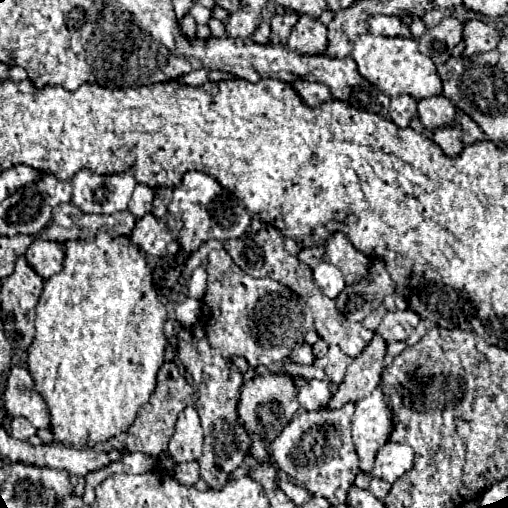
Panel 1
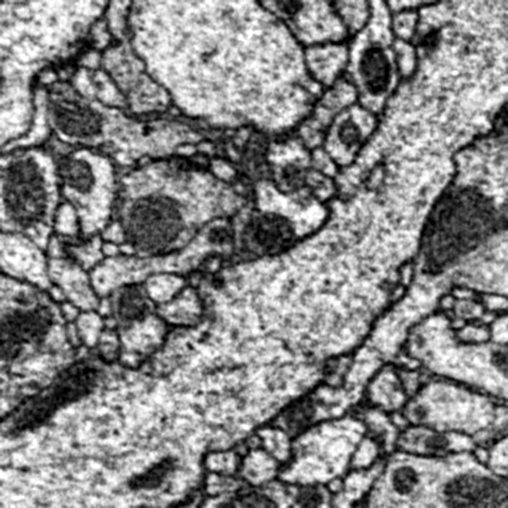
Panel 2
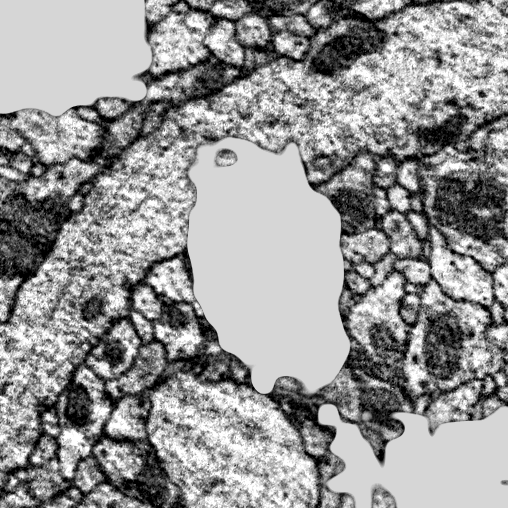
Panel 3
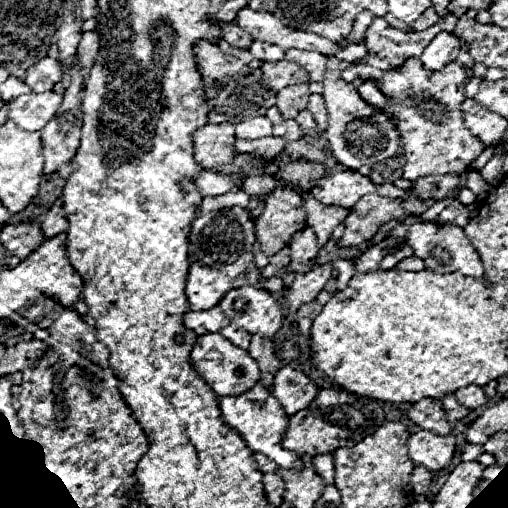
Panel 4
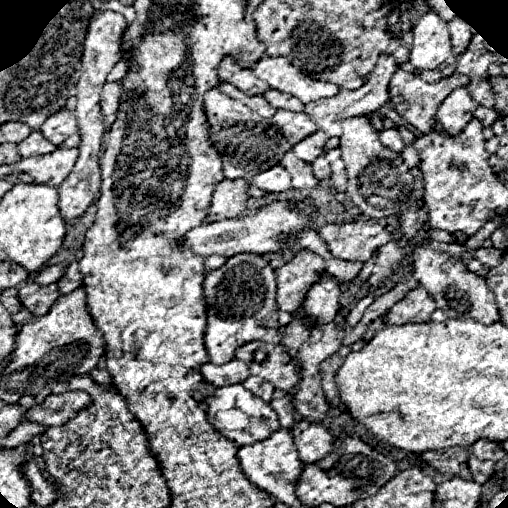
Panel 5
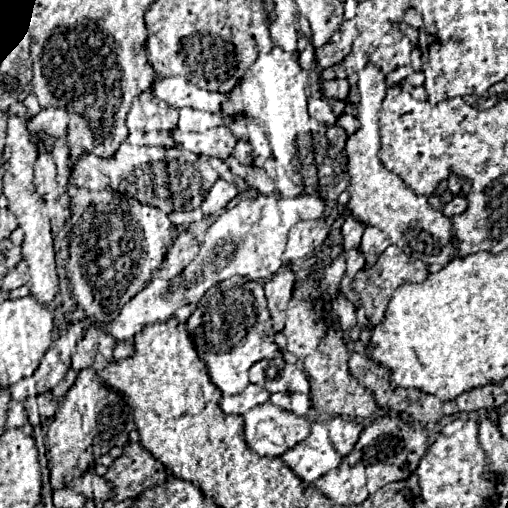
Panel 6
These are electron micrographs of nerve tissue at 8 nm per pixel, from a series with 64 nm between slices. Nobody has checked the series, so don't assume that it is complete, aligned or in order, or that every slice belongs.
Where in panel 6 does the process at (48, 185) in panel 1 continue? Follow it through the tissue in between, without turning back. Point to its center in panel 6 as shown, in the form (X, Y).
(309, 460)

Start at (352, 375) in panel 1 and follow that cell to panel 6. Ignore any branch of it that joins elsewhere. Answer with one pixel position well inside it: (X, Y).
(218, 142)

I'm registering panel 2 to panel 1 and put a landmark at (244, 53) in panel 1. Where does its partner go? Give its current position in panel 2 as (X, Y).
(402, 328)

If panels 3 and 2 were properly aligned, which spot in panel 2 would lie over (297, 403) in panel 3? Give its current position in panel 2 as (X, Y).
(160, 109)

